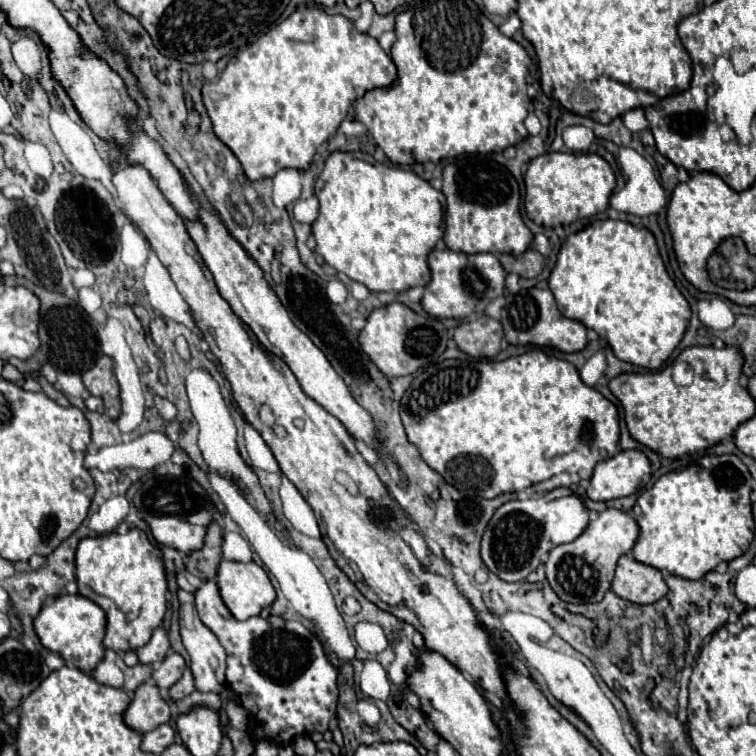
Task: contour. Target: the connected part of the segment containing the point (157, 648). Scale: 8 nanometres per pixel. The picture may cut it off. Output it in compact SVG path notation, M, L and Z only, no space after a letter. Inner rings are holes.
M156 628L150 642L140 650L136 650L136 654L142 664L160 664L168 654L168 650L170 650L170 642L164 628Z

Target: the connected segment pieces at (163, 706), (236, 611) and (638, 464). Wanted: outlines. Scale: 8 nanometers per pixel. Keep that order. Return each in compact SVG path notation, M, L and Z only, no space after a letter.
M144 682L136 688L134 698L130 706L124 712L124 722L132 730L146 734L160 724L166 724L170 720L170 706L162 700L158 686L152 682Z
M222 560L220 566L218 566L216 578L218 578L220 596L222 596L226 608L232 612L232 616L236 620L248 620L252 616L258 616L262 612L262 608L268 608L276 598L276 592L274 592L272 584L270 584L268 574L256 562L242 564L242 562L226 562L226 560Z
M622 450L598 462L586 488L590 500L616 500L640 492L650 480L650 462L640 450Z

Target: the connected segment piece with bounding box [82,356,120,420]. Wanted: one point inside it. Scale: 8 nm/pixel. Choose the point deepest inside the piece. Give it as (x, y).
(100, 381)

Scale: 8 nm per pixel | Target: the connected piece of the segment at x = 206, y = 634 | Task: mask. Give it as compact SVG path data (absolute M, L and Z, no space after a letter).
M196 610L192 612L192 616L180 614L180 636L182 636L186 652L190 654L190 670L192 670L194 680L196 680L196 690L200 690L200 692L222 692L226 688L226 678L224 678L226 654L224 654L224 648L220 646L218 638L212 634L212 630L202 624Z

